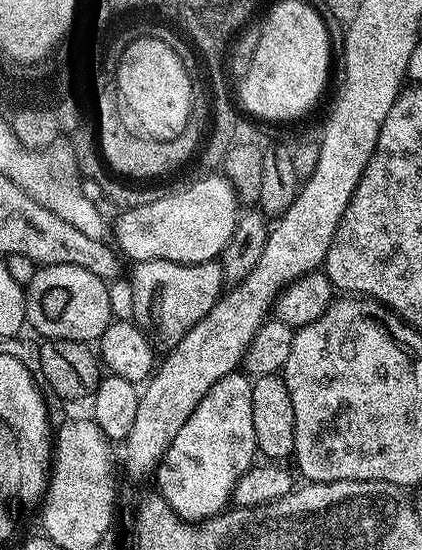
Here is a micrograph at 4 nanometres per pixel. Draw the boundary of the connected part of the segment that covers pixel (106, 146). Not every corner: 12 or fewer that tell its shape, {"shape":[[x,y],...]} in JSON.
{"shape":[[105,100],[96,118],[105,167],[134,182],[154,180],[192,158],[198,130],[170,144],[134,140]]}

